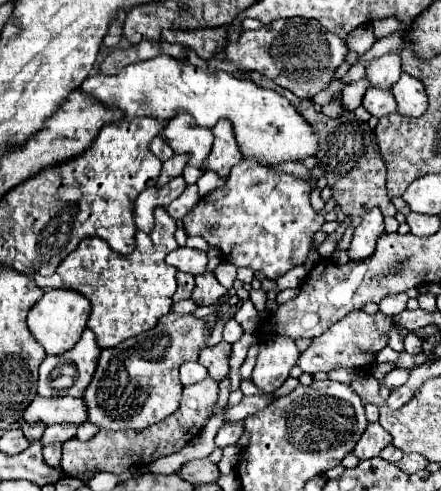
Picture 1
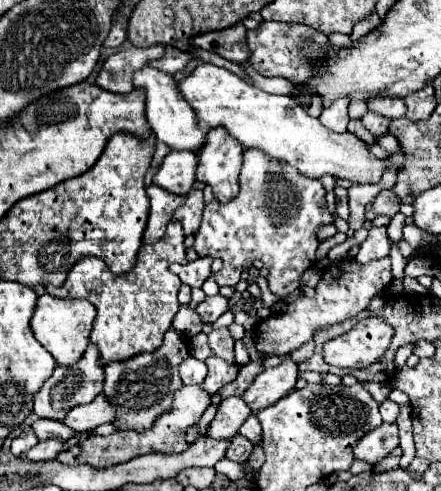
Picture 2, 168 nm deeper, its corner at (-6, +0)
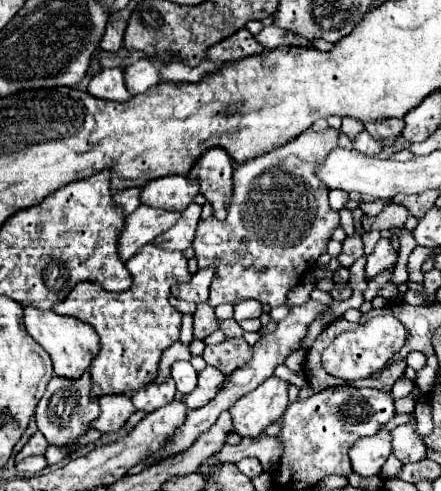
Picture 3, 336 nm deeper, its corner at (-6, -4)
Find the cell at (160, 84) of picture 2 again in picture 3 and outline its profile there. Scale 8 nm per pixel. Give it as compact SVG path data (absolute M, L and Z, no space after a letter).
M140 59L140 61L124 67L124 83L126 83L130 95L144 93L148 87L156 85L158 81L160 81L158 67L154 63L150 63L148 59Z

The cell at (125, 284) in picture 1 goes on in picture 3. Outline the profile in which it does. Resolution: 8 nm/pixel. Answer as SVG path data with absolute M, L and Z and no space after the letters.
M150 243L150 245L142 247L138 251L138 255L134 255L134 257L125 262L125 266L132 277L132 285L128 291L108 293L108 291L104 291L96 283L78 283L62 303L54 305L54 313L76 317L76 319L92 325L94 331L100 337L102 351L94 359L94 363L90 367L92 397L94 399L98 399L102 395L122 395L126 391L134 393L140 387L144 387L146 383L154 381L162 351L168 349L170 345L174 345L178 341L180 327L182 327L182 313L178 313L168 303L172 285L178 282L188 282L192 277L188 269L186 269L186 259L182 257L182 253L178 253L178 251L166 251L166 249L160 249L160 247L156 247L156 245Z

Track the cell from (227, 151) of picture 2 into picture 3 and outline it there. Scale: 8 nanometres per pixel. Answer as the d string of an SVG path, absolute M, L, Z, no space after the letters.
M208 149L192 169L192 177L200 181L200 193L214 209L216 219L226 219L226 211L232 199L232 159L222 149Z

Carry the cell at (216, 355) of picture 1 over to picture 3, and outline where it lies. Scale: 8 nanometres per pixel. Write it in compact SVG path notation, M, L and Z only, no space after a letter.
M206 367L204 371L198 373L198 385L186 397L186 405L190 409L204 407L206 403L210 403L216 397L216 393L220 391L222 383L224 383L224 375L218 369L214 369L214 367Z

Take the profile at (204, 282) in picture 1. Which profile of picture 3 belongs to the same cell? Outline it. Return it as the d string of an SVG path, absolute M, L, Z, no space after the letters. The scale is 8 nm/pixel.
M200 303L194 311L194 339L206 339L210 333L216 331L218 319L214 315L214 309L208 303Z

